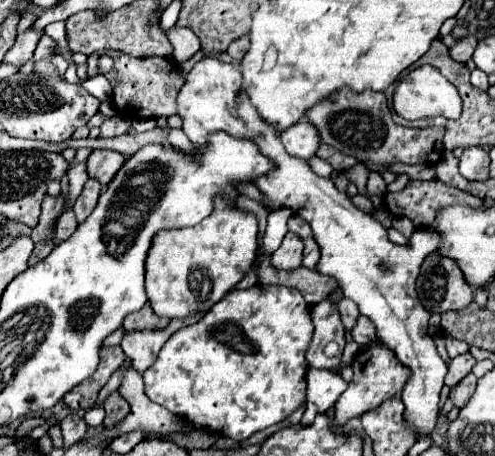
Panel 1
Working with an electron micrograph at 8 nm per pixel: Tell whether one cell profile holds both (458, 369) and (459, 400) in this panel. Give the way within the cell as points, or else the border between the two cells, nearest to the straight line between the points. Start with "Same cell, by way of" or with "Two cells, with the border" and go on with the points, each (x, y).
Two cells, with the border (451, 388), (456, 387), (467, 375), (469, 375), (469, 373), (472, 372)

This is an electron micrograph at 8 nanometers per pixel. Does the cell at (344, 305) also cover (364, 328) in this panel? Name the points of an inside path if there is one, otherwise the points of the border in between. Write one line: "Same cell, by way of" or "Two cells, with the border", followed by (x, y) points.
Two cells, with the border (351, 332), (351, 329), (356, 325), (356, 320), (359, 318), (360, 314)

